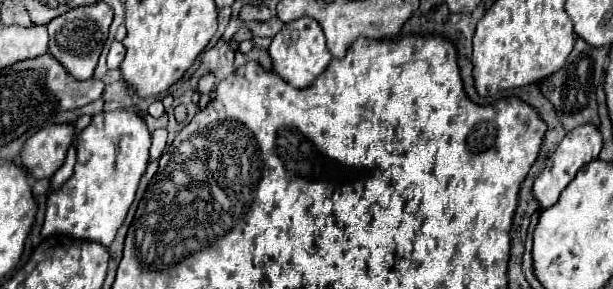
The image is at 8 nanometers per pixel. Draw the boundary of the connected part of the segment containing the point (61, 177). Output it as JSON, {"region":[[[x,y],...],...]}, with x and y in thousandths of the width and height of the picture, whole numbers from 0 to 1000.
{"region":[[[116,505],[109,526],[109,540],[103,574],[88,602],[83,619],[85,657],[96,657],[100,637],[108,630],[116,602],[119,602],[119,581],[124,564],[124,512]]]}

